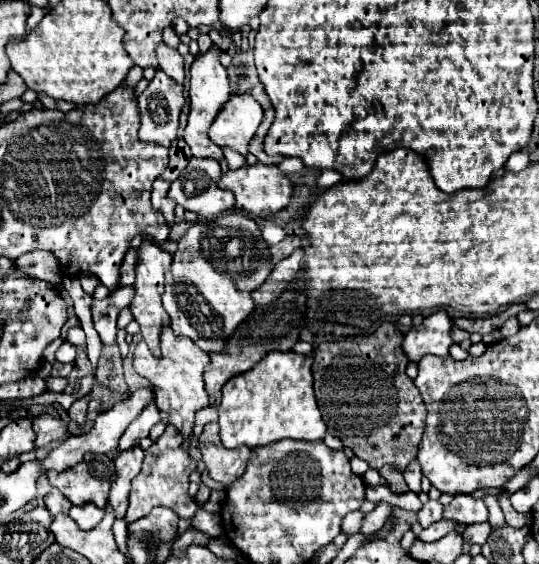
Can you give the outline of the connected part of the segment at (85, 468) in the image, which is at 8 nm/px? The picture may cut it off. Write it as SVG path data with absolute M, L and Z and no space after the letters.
M89 456L63 472L47 470L45 476L49 484L59 488L63 496L69 498L75 506L93 500L103 508L107 504L113 470L113 462L107 456Z

